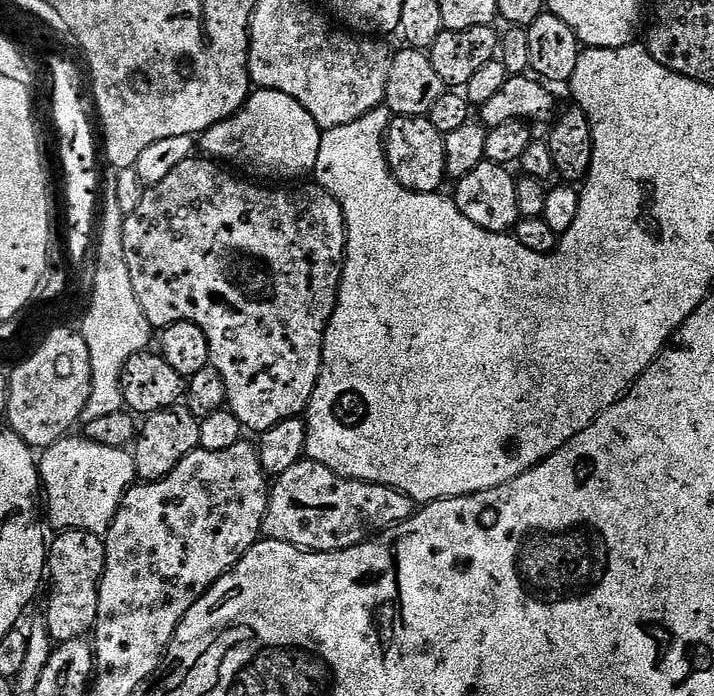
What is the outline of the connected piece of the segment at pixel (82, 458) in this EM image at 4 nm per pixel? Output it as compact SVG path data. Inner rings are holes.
M68 434L57 444L52 444L45 450L44 456L39 457L40 478L42 488L46 497L46 517L52 529L56 532L65 531L69 527L84 529L87 532L96 533L99 536L106 536L110 523L110 504L108 508L108 496L119 498L125 496L127 492L137 483L136 457L131 451L124 448L115 448L112 444L99 444L99 439L89 438L87 435L76 436ZM70 462L82 464L82 462L92 462L90 472L90 488L88 492L76 494L76 486L82 482L72 484L72 476L86 480L86 470L84 466L78 466L80 470L74 470ZM94 474L94 476L92 476ZM48 496L48 504L47 504Z

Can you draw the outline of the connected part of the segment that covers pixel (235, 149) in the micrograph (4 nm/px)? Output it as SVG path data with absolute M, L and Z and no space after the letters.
M261 88L249 95L233 117L208 129L203 140L207 155L215 161L236 160L238 167L265 176L265 181L280 182L276 180L296 180L307 172L315 173L324 137L316 119L293 96Z

